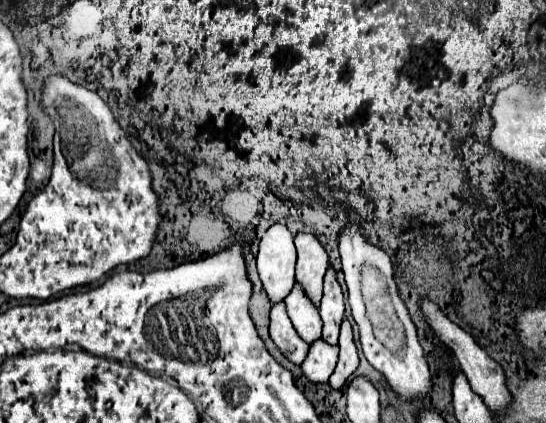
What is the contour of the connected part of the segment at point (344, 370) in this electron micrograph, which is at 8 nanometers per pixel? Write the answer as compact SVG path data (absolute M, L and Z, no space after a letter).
M344 318L342 326L340 326L340 356L338 356L338 364L334 374L330 376L330 386L332 388L342 388L346 384L346 380L354 374L354 370L358 368L358 348L354 342L354 334L352 334L352 326L350 322Z

